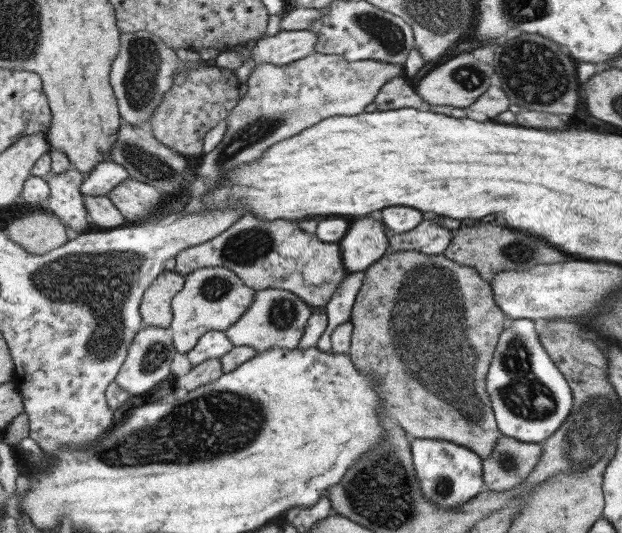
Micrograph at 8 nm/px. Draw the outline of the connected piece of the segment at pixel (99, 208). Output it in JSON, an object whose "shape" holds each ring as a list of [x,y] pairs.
{"shape":[[[81,195],[81,197],[83,198],[88,222],[107,230],[122,227],[128,223],[106,195]]]}

